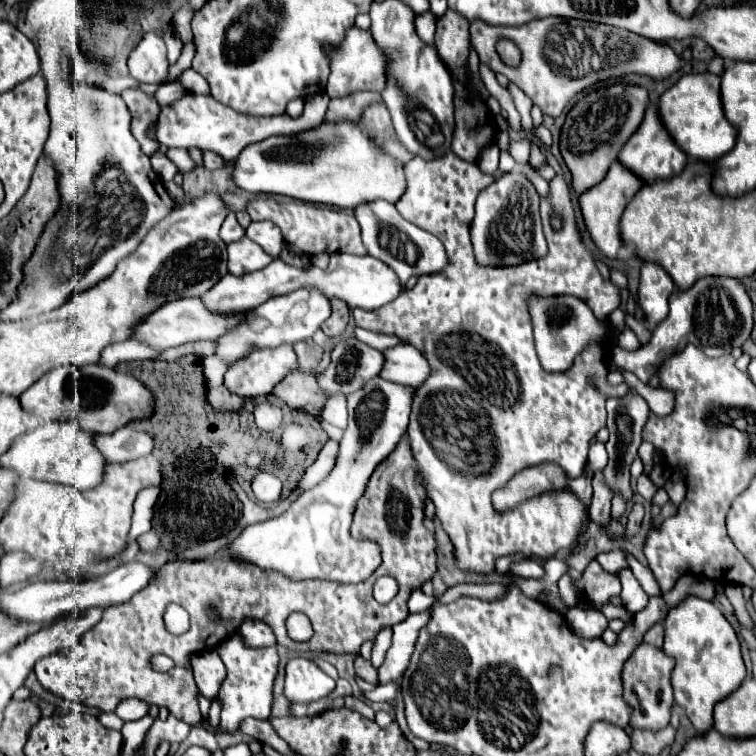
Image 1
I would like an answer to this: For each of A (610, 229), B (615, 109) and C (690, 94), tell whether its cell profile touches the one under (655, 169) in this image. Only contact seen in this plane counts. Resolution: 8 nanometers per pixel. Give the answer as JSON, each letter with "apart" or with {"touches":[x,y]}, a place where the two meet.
{"A":{"touches":[631,170]},"B":{"touches":[634,132]},"C":{"touches":[671,134]}}

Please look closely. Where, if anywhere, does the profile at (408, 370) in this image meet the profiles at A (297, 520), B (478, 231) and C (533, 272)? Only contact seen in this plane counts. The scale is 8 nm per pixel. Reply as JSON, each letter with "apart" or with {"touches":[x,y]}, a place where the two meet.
{"A":{"touches":[397,382]},"B":"apart","C":{"touches":[425,358]}}

